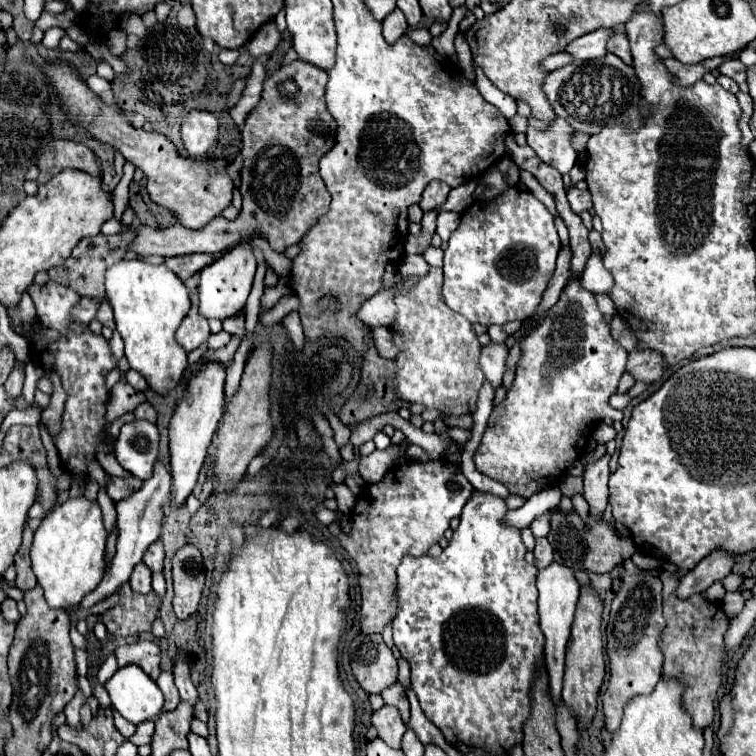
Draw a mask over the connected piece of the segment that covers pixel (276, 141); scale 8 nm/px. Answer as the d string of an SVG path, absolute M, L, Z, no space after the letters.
M301 59L281 65L263 83L261 101L247 115L241 129L241 155L245 165L239 189L243 195L243 209L235 221L215 217L201 229L187 229L181 223L167 229L135 225L137 237L129 249L143 257L175 257L189 253L211 253L219 257L235 245L251 241L253 233L265 237L271 249L279 253L301 241L309 227L313 227L331 205L331 193L325 189L319 175L319 159L333 149L337 137L337 121L325 105L325 83L327 71Z

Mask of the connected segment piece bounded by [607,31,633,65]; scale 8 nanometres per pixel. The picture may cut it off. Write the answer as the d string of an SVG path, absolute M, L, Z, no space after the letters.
M617 31L617 33L609 39L609 43L607 43L607 51L613 53L613 55L617 55L617 57L621 57L627 65L633 63L633 59L631 59L631 51L629 51L629 41L627 41L627 35L625 35L623 31Z

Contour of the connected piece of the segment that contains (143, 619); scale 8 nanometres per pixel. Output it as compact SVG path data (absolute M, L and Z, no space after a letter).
M127 583L125 587L119 587L119 591L123 595L121 605L101 615L107 631L117 637L151 631L151 623L155 621L155 615L161 607L161 599L153 591L149 595L137 595Z

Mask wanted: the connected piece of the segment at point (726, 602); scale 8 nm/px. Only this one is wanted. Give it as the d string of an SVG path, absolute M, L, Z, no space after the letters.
M739 591L727 593L727 595L723 597L723 611L725 611L725 615L727 615L729 619L737 617L737 615L741 613L741 609L743 609L743 603L745 603L745 599L743 599L743 595L741 595Z

